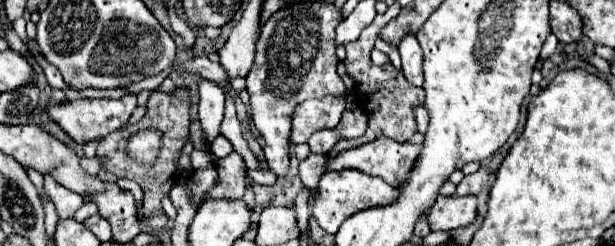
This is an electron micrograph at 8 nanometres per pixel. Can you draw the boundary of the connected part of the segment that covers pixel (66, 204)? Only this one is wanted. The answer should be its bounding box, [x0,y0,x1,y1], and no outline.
[44,176,84,218]

